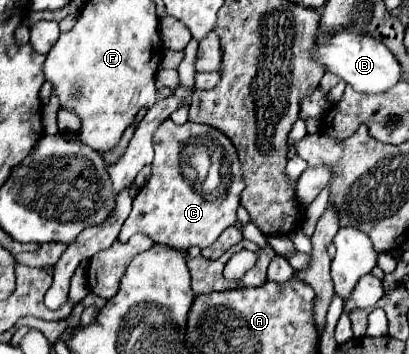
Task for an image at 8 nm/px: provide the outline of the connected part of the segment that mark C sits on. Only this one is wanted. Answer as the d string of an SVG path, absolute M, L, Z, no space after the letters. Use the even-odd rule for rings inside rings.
M171 119L163 121L157 127L153 135L153 147L155 147L155 159L151 163L153 167L151 177L140 189L139 195L133 199L133 211L119 233L119 241L127 241L135 233L145 233L151 239L155 239L155 243L171 245L177 249L189 249L191 245L199 245L201 249L209 247L227 227L237 223L235 211L239 207L239 197L241 191L245 189L245 181L241 175L241 163L237 159L235 147L221 131L213 127L191 121L187 121L185 125L175 125ZM197 137L209 137L211 139L209 143L221 149L219 185L209 193L195 187L183 173L185 149Z

